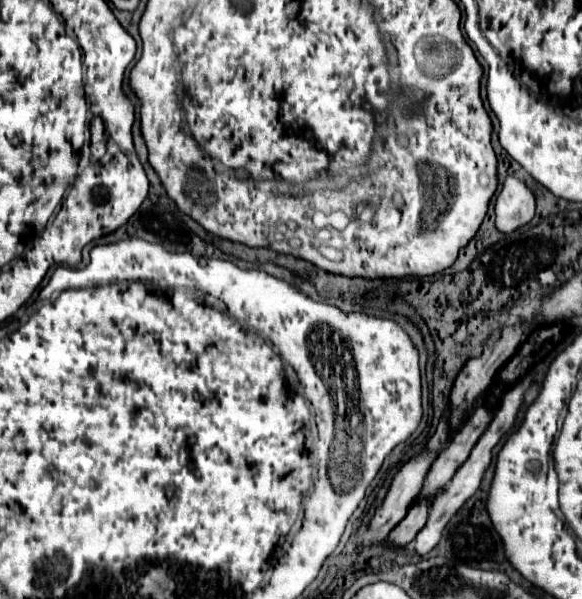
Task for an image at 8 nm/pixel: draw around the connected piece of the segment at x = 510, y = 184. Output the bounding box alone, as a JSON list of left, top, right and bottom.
[495,177,535,233]

